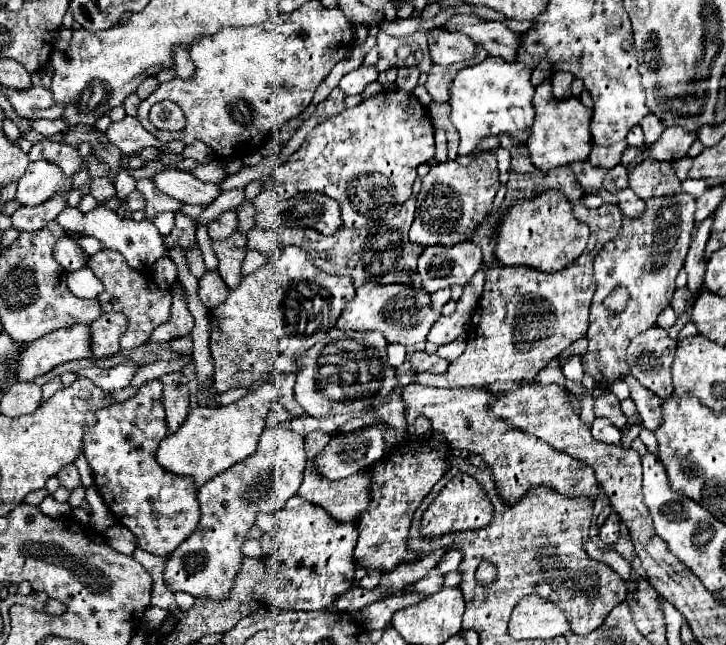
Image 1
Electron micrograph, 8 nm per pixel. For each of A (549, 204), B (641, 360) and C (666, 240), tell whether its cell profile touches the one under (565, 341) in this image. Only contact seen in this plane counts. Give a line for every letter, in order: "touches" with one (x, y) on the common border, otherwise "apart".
A: touches (565, 266)
B: apart
C: touches (593, 274)

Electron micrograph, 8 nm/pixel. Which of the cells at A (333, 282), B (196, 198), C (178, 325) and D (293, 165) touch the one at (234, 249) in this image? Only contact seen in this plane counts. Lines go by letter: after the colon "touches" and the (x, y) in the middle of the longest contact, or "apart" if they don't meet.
A: touches (238, 284)
B: apart
C: apart
D: apart

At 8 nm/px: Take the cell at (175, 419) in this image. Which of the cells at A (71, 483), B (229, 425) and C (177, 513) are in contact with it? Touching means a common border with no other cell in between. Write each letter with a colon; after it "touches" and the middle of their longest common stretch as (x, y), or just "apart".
A: apart
B: touches (181, 424)
C: touches (163, 406)

